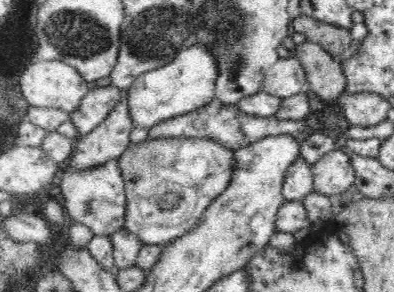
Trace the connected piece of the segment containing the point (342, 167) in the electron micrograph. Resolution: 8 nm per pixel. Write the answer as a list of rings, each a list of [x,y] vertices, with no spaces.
[[[337,149],[324,154],[316,164],[311,165],[313,172],[313,191],[326,196],[342,194],[354,184],[356,171],[350,163],[348,153]]]

